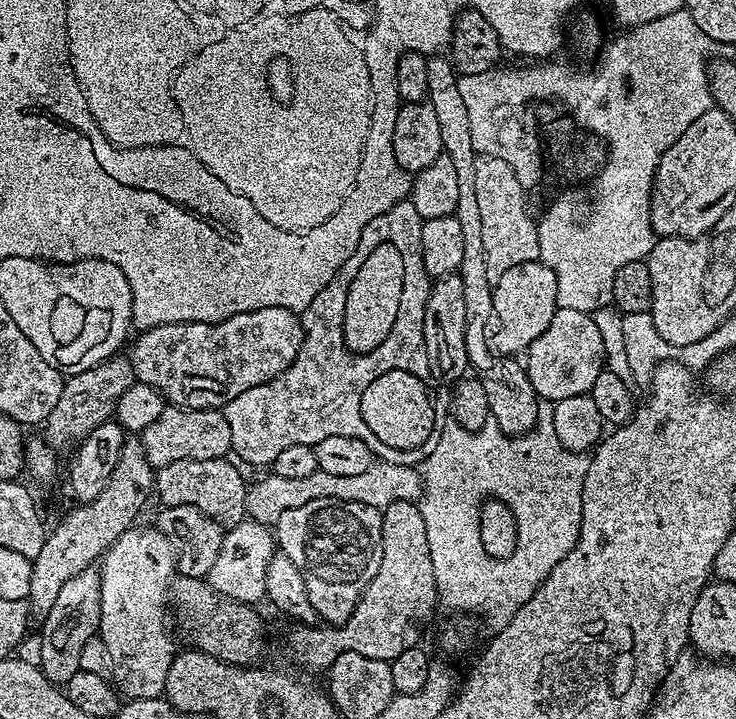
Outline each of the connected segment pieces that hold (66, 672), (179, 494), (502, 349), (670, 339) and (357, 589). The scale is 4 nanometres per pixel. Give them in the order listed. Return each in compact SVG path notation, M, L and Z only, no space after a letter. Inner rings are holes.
M95 567L82 570L70 582L62 586L50 614L42 622L44 629L39 629L42 638L42 662L40 669L44 677L57 686L67 685L70 678L80 671L82 649L92 636L97 635L100 626L100 573Z
M231 459L223 460L179 460L162 466L154 476L154 492L160 495L164 506L198 506L206 514L227 530L238 526L246 519L248 507L248 484L244 476L235 468Z
M540 261L519 263L499 273L493 285L492 310L500 331L493 333L493 349L507 356L527 351L534 339L546 330L557 307L557 275Z
M661 236L650 250L646 261L650 270L652 287L652 321L658 338L673 350L690 346L690 342L702 342L718 323L717 309L704 295L704 282L708 278L708 254L710 248L703 239L691 236Z
M314 498L314 502L306 502L306 506L286 510L286 514L282 514L274 525L274 540L279 551L284 552L294 566L298 566L306 582L310 606L314 606L317 617L325 625L345 624L357 606L360 595L378 573L383 552L382 522L382 511L374 506L366 506L362 502L342 502L338 498Z

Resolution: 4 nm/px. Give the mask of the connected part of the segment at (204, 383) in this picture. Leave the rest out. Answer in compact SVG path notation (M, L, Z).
M270 306L250 310L246 314L234 314L217 324L206 322L186 322L185 324L167 324L143 329L136 341L133 339L130 359L132 367L142 371L139 383L150 386L160 393L169 405L178 408L215 408L223 409L242 390L250 390L250 386L258 386L273 380L292 365L304 340L304 325L301 317L288 308Z

